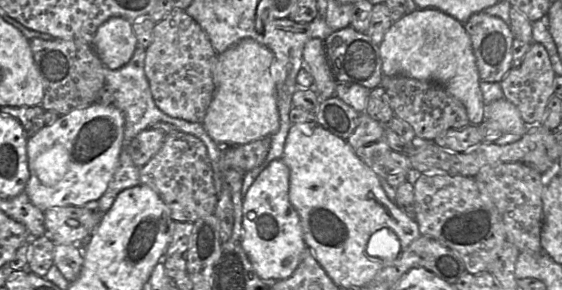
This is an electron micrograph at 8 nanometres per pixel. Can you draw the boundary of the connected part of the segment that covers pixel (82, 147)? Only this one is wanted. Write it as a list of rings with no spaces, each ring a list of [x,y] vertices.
[[[92,103],[60,115],[51,125],[44,125],[27,140],[27,159],[30,177],[25,186],[29,200],[41,211],[53,207],[96,207],[97,200],[106,192],[118,167],[124,138],[125,120],[113,105]]]

